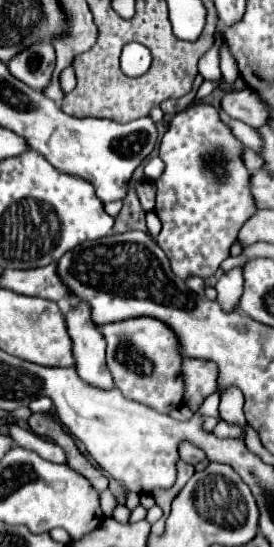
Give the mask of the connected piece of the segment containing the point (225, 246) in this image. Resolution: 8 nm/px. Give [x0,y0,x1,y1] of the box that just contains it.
[155,105,257,277]

